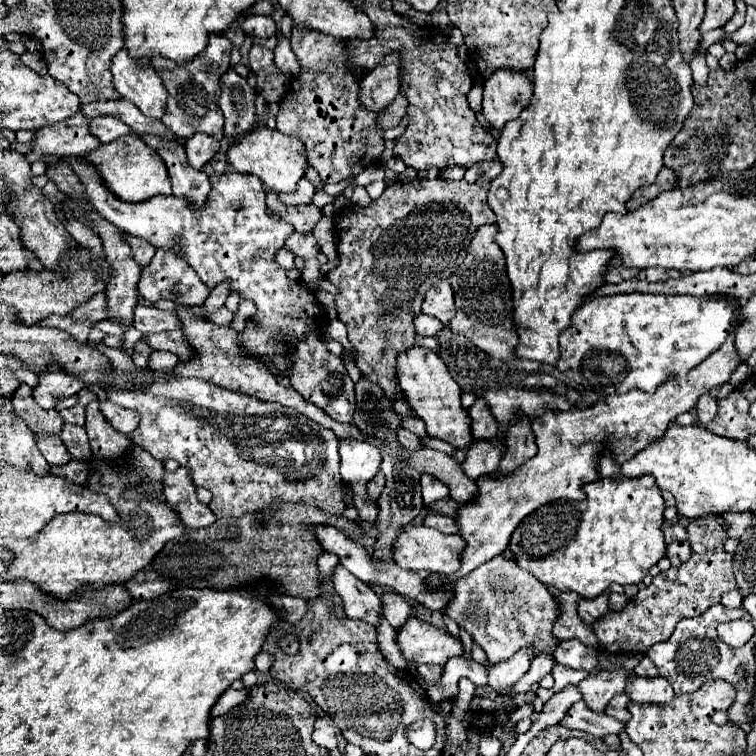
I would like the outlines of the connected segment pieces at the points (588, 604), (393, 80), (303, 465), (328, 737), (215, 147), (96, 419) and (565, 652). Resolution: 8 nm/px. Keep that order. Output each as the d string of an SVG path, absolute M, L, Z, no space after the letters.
M603 593L601 597L595 599L579 599L577 603L577 613L579 617L587 623L593 625L597 619L601 619L601 615L609 613L609 605L607 605L607 593Z
M387 55L377 69L367 73L359 85L359 103L371 113L379 113L399 93L399 65L397 55Z
M153 373L153 381L139 389L111 389L105 387L107 397L123 407L141 413L141 423L133 431L131 441L143 445L155 459L175 459L181 467L191 471L193 483L213 493L209 509L215 517L241 517L243 513L259 513L273 503L305 503L323 509L331 515L345 511L343 493L339 487L339 439L325 427L311 423L305 415L277 405L263 403L237 391L221 389L201 379L177 377L173 373Z
M317 719L313 729L313 741L325 749L335 749L337 747L335 727L327 719Z
M195 133L193 137L187 139L185 145L187 151L187 159L195 169L201 169L205 163L209 163L215 153L219 151L219 141L209 137L207 133Z
M91 401L87 405L87 423L85 423L91 451L95 457L115 459L117 455L125 453L125 447L129 445L127 435L117 433L117 429L109 427L103 413L99 411L99 401Z
M577 639L561 641L561 645L555 651L555 661L561 663L561 665L565 665L565 667L571 667L571 669L583 669L589 675L597 673L597 667L599 667L597 649L585 647Z

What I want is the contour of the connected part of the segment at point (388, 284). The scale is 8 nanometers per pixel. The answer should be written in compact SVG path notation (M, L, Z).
M441 177L431 181L415 179L409 183L395 181L367 207L349 205L335 215L337 267L327 273L327 279L339 289L335 295L335 309L339 313L339 321L347 325L349 341L355 349L355 365L369 381L377 383L393 403L405 401L405 393L401 393L401 387L397 385L397 353L415 345L417 331L413 317L421 313L425 291L437 279L449 277L451 271L463 263L467 247L481 225L495 223L495 213L487 205L487 189L487 177L481 177L481 181L473 185L463 179L445 181Z

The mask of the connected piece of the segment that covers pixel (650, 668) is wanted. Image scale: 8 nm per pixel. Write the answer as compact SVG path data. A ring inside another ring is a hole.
M643 657L643 661L635 667L635 673L639 675L639 677L657 677L659 673L657 673L657 667L653 665L653 661L649 659L649 657Z

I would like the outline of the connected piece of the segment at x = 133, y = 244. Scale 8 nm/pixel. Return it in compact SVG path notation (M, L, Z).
M125 235L125 241L129 241L129 247L133 249L133 257L137 259L137 265L145 267L155 253L155 249L149 245L149 241L133 237L133 235Z

